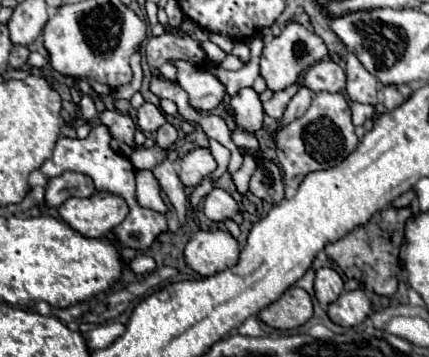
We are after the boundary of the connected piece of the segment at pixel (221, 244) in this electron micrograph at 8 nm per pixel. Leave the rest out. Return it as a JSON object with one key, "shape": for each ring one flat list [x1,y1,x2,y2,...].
{"shape":[[199,229,185,245,185,263,199,275,209,277,237,263,239,245,229,231]]}

